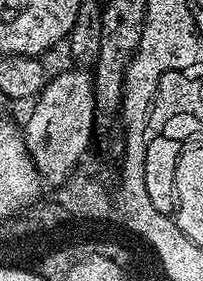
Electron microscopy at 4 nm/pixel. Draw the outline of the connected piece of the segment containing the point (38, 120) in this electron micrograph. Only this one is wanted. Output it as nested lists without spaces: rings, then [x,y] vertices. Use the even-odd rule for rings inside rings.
[[[84,67],[71,68],[57,77],[49,76],[47,85],[31,106],[28,122],[22,125],[28,154],[52,181],[60,180],[74,164],[83,162],[88,144],[91,146],[94,141],[96,100],[92,74]]]

